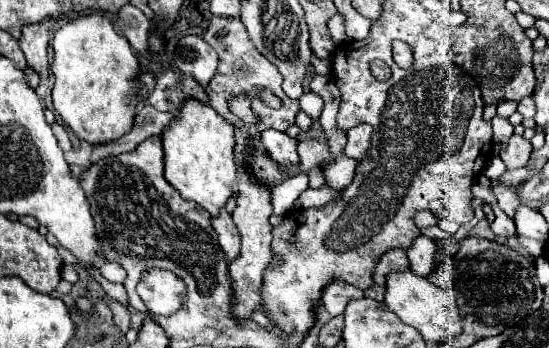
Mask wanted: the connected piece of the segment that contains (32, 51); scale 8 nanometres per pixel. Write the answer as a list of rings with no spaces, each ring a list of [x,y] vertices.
[[[50,18],[50,20],[44,20],[40,24],[30,24],[30,26],[24,26],[24,30],[22,30],[20,48],[26,54],[28,64],[40,76],[50,74],[50,68],[48,68],[48,36],[50,36],[50,28],[56,22],[60,22],[60,18]]]

